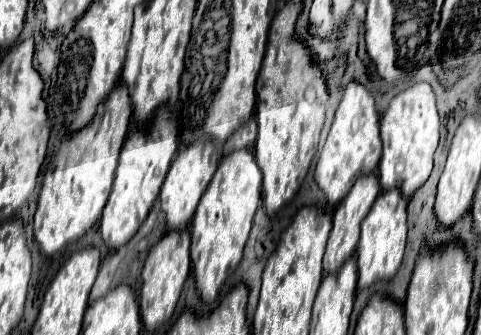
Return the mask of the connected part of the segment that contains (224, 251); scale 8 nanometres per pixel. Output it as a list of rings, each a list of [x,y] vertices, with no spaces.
[[[242,148],[226,154],[220,160],[214,178],[208,184],[208,190],[204,192],[204,198],[200,198],[200,206],[196,208],[192,220],[190,254],[196,276],[196,288],[206,304],[212,304],[216,300],[226,276],[234,271],[242,260],[242,250],[252,226],[254,212],[260,202],[260,184],[262,174],[254,160],[254,154],[252,150]]]

